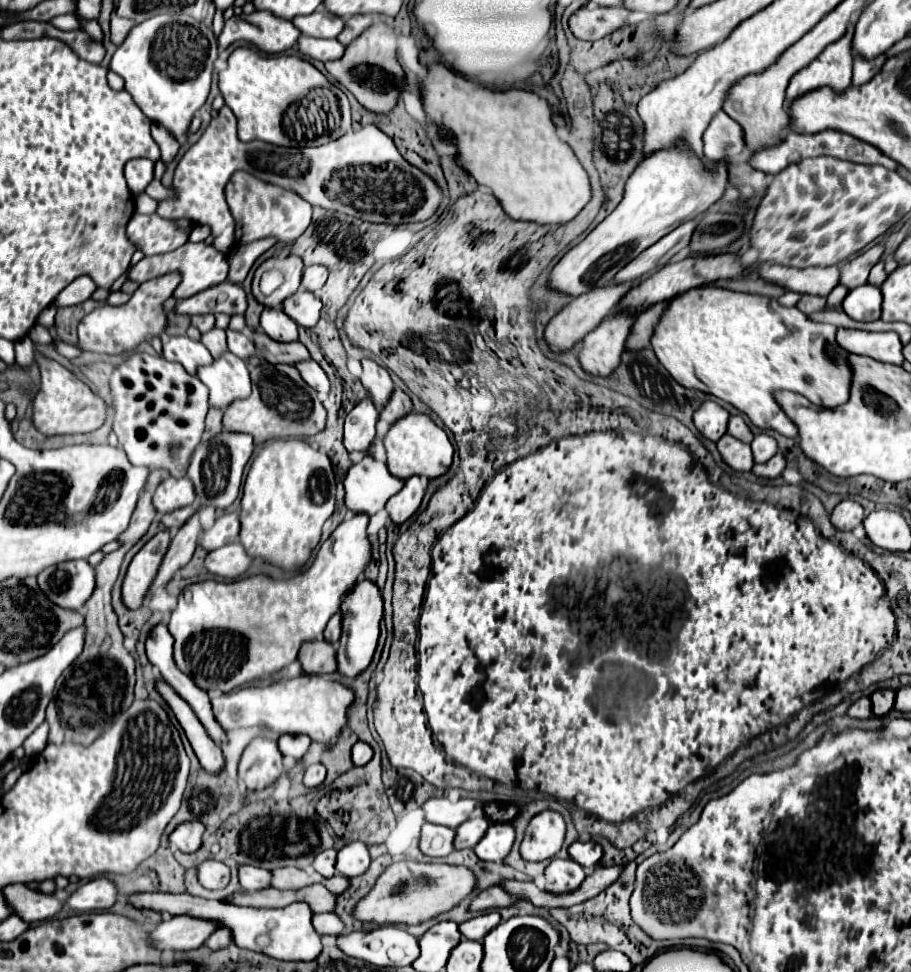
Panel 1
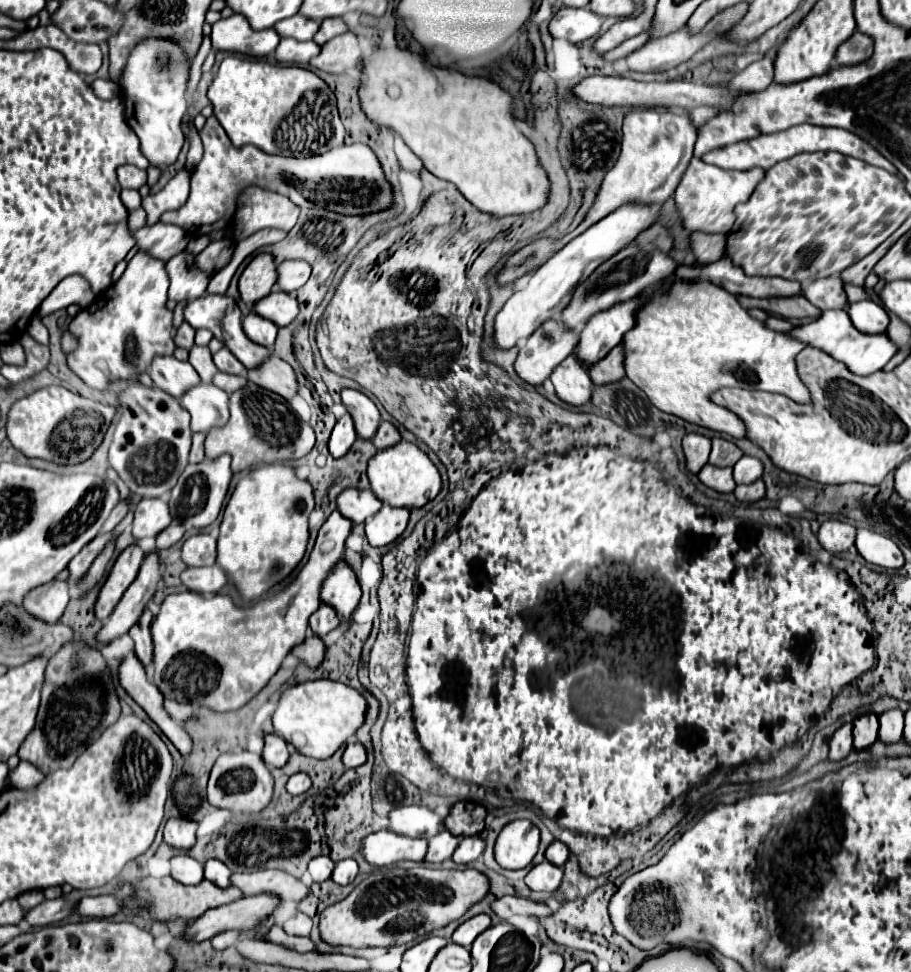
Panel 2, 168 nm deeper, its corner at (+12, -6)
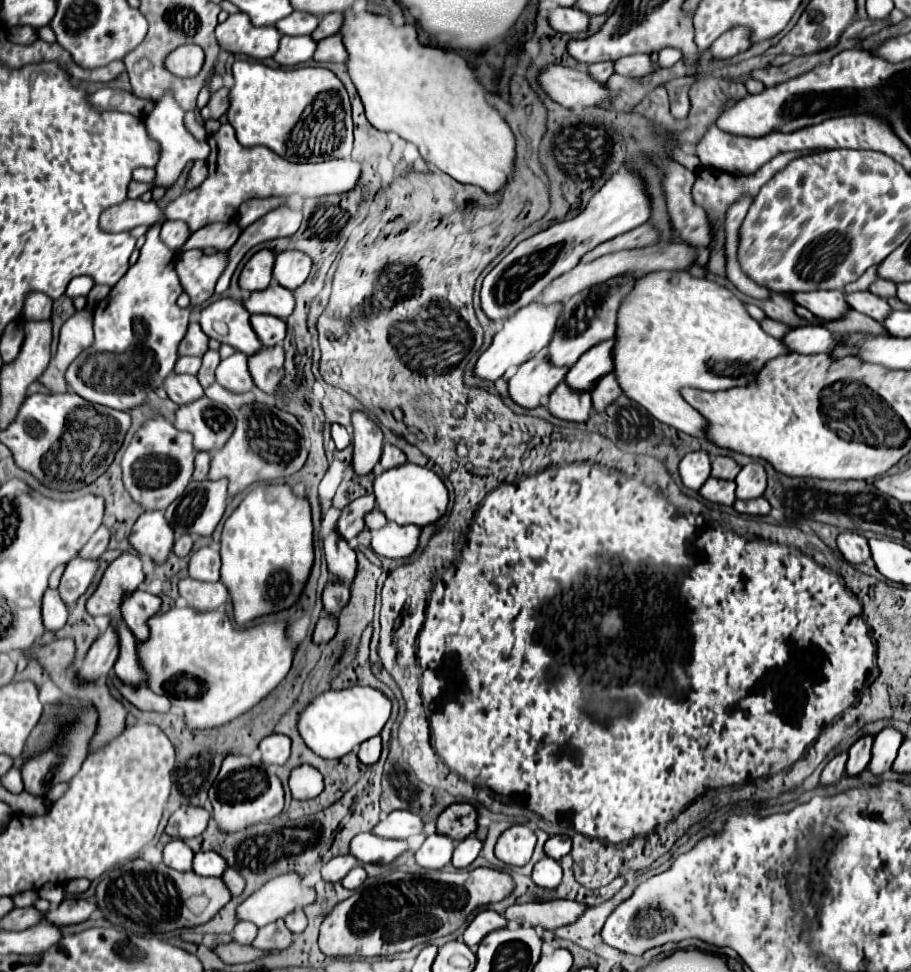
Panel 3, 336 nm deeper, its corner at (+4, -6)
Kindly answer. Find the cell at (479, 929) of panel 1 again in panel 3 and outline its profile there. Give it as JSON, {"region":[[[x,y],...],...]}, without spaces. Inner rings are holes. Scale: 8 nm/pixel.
{"region":[[[490,909],[480,911],[480,913],[474,917],[474,921],[466,927],[466,931],[464,931],[464,943],[474,951],[474,949],[478,947],[478,943],[480,943],[488,933],[498,931],[498,929],[504,929],[506,925],[508,925],[508,921],[506,921],[500,913],[490,911]]]}

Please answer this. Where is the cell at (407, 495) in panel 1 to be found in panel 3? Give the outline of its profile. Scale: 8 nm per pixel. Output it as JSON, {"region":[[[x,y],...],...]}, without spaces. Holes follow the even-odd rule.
{"region":[[[388,523],[384,529],[372,531],[372,549],[376,555],[380,557],[388,557],[388,559],[408,559],[420,543],[420,529],[416,525],[396,525],[396,523]]]}

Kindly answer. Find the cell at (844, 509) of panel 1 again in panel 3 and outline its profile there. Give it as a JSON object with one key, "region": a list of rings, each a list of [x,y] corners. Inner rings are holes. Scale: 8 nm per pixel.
{"region":[[[844,531],[838,535],[838,549],[844,555],[844,559],[852,565],[858,563],[866,563],[870,559],[870,549],[868,549],[868,541],[866,537],[862,537],[860,533],[852,533],[852,531]]]}

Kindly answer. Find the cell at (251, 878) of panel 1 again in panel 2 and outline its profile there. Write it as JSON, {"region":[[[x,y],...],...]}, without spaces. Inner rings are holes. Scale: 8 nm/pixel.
{"region":[[[210,859],[204,863],[204,877],[218,887],[224,887],[224,889],[230,887],[232,885],[230,875],[232,875],[232,871],[226,865],[222,865],[218,859]]]}

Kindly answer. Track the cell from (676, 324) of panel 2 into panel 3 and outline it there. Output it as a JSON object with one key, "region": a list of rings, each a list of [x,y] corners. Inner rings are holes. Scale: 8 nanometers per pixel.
{"region":[[[686,271],[648,273],[636,279],[634,291],[630,291],[618,311],[618,331],[616,343],[612,347],[612,361],[618,385],[630,401],[642,405],[660,423],[666,423],[692,437],[702,437],[706,429],[706,419],[702,419],[702,415],[698,415],[698,411],[682,399],[680,389],[694,387],[718,391],[748,385],[766,361],[782,353],[788,353],[786,345],[780,339],[764,333],[760,323],[746,313],[744,303],[734,297],[734,293],[710,279],[692,277]]]}

